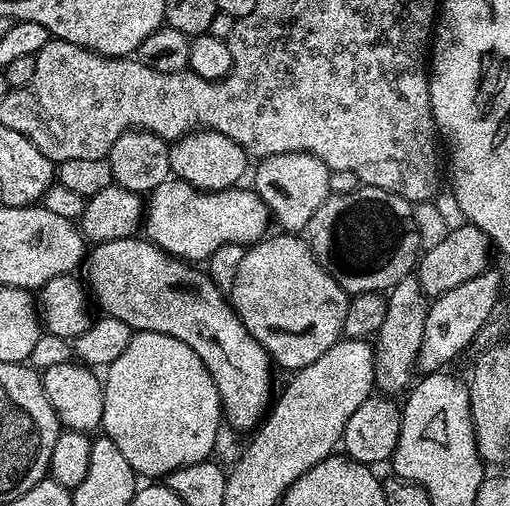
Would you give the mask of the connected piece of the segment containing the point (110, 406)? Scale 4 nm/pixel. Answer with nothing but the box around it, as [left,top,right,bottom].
[101,331,224,479]

